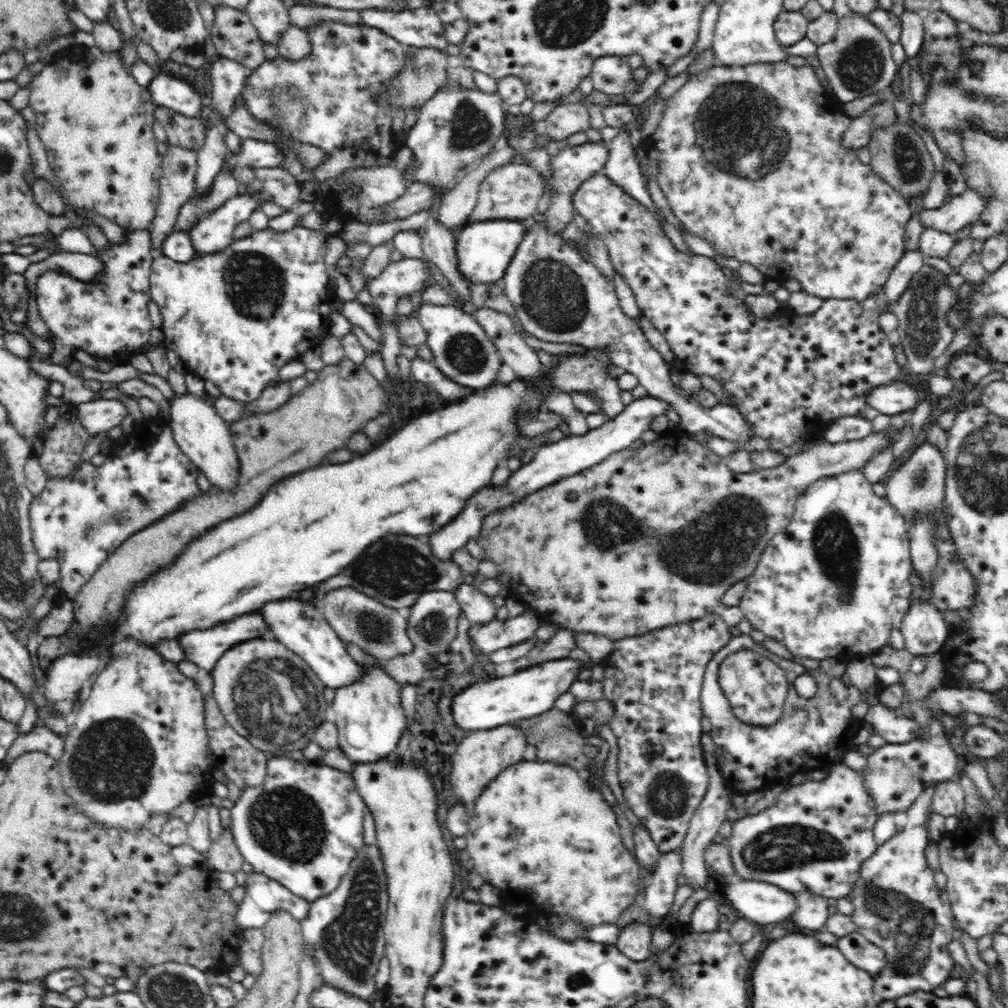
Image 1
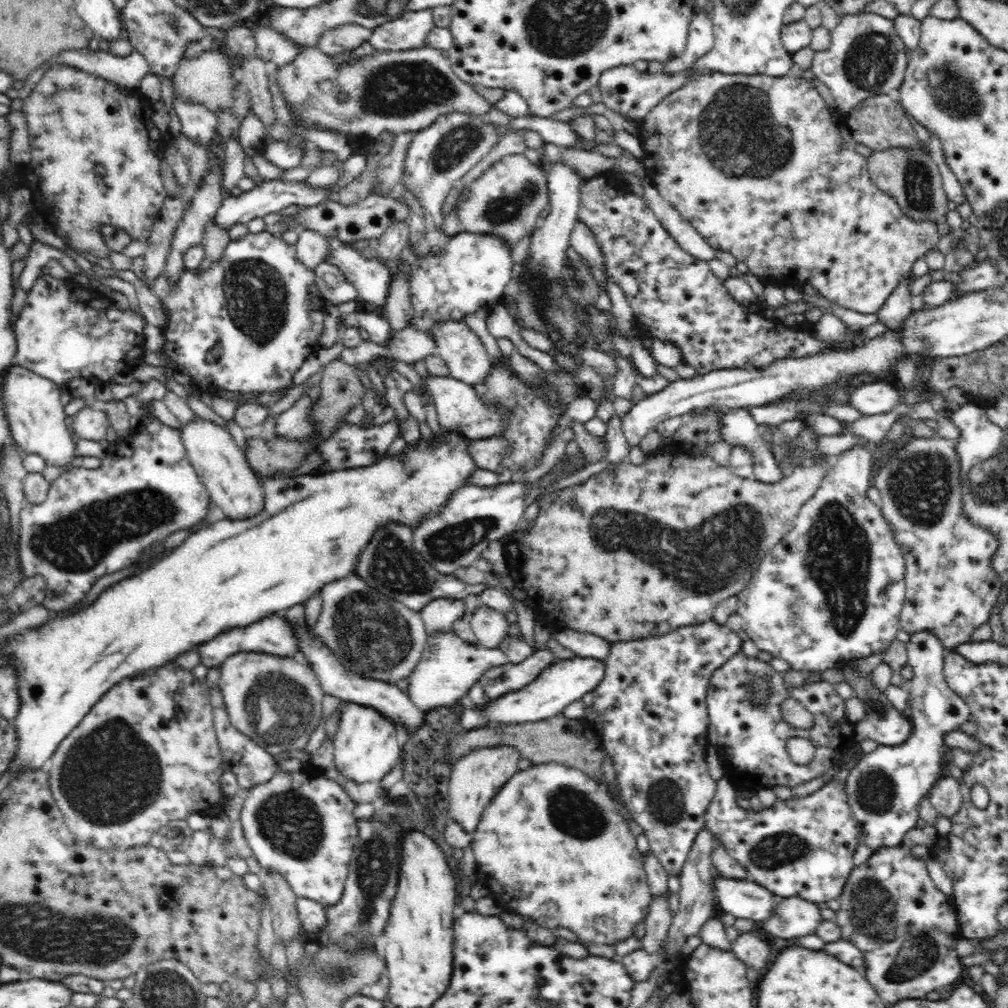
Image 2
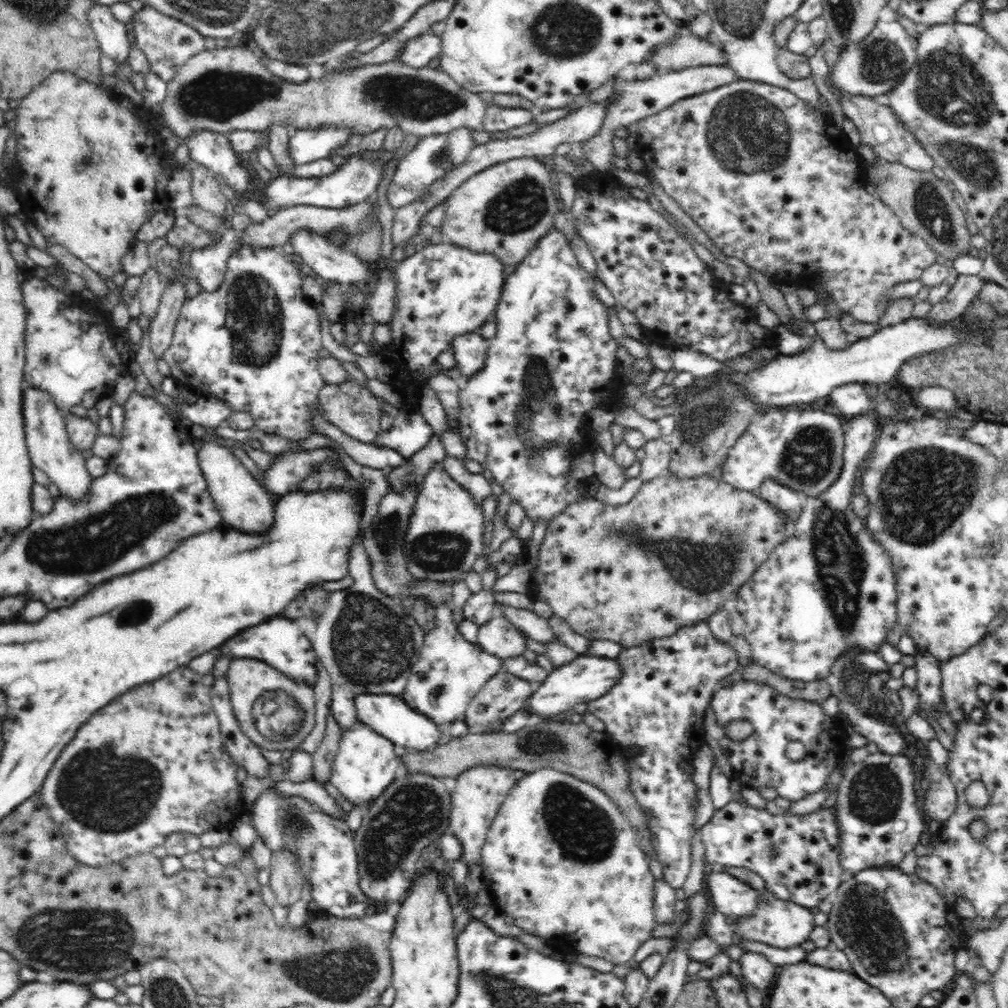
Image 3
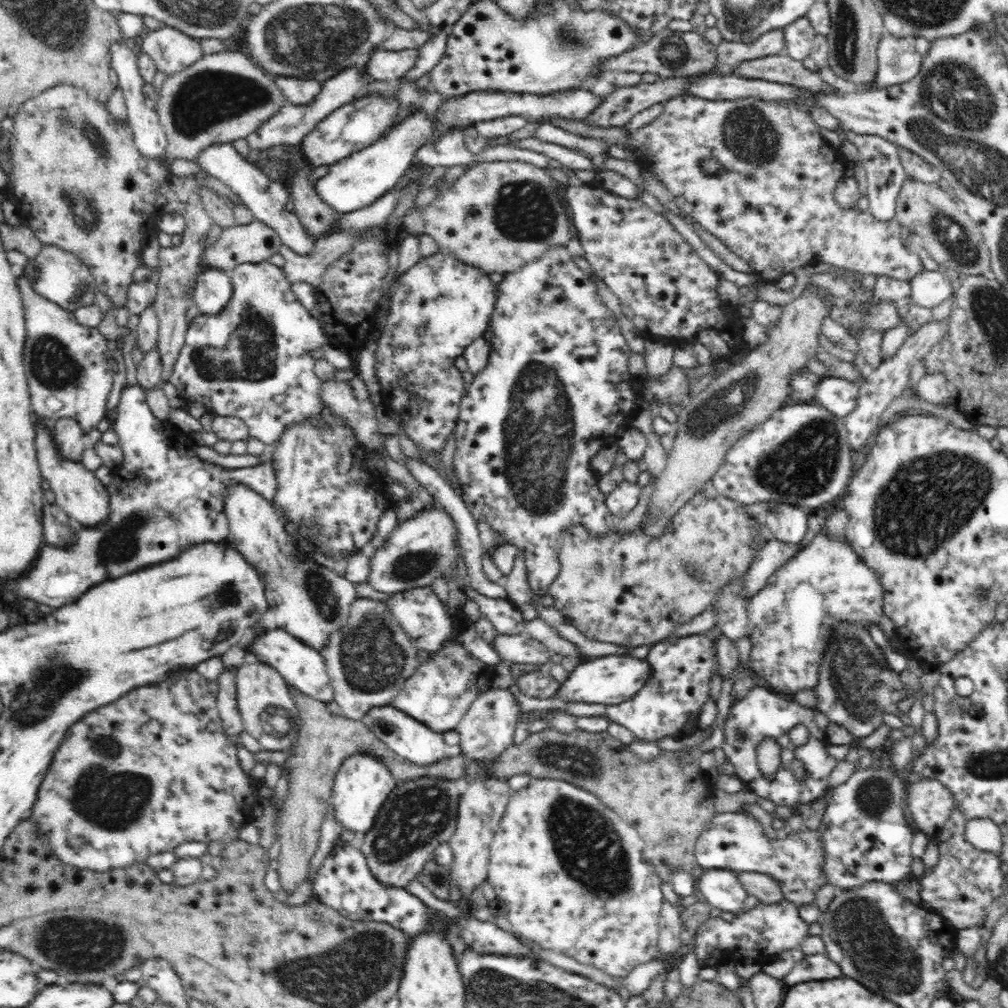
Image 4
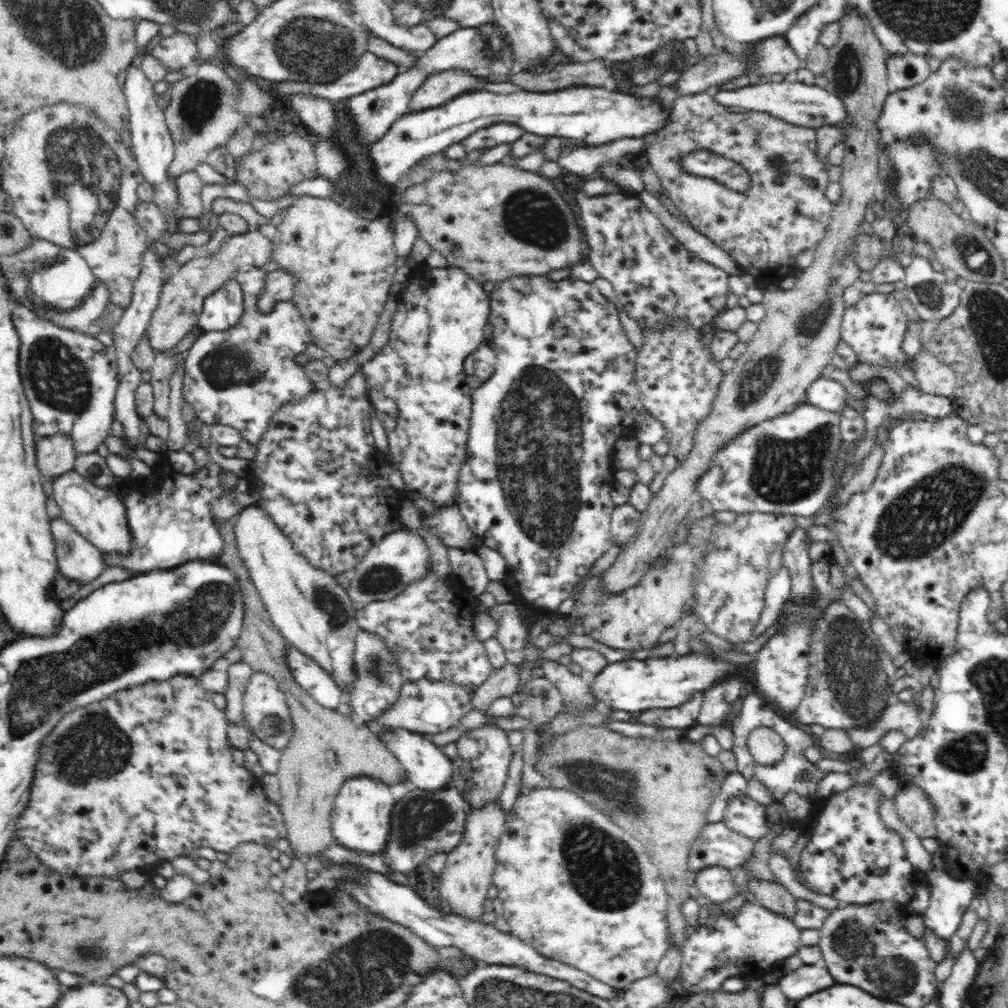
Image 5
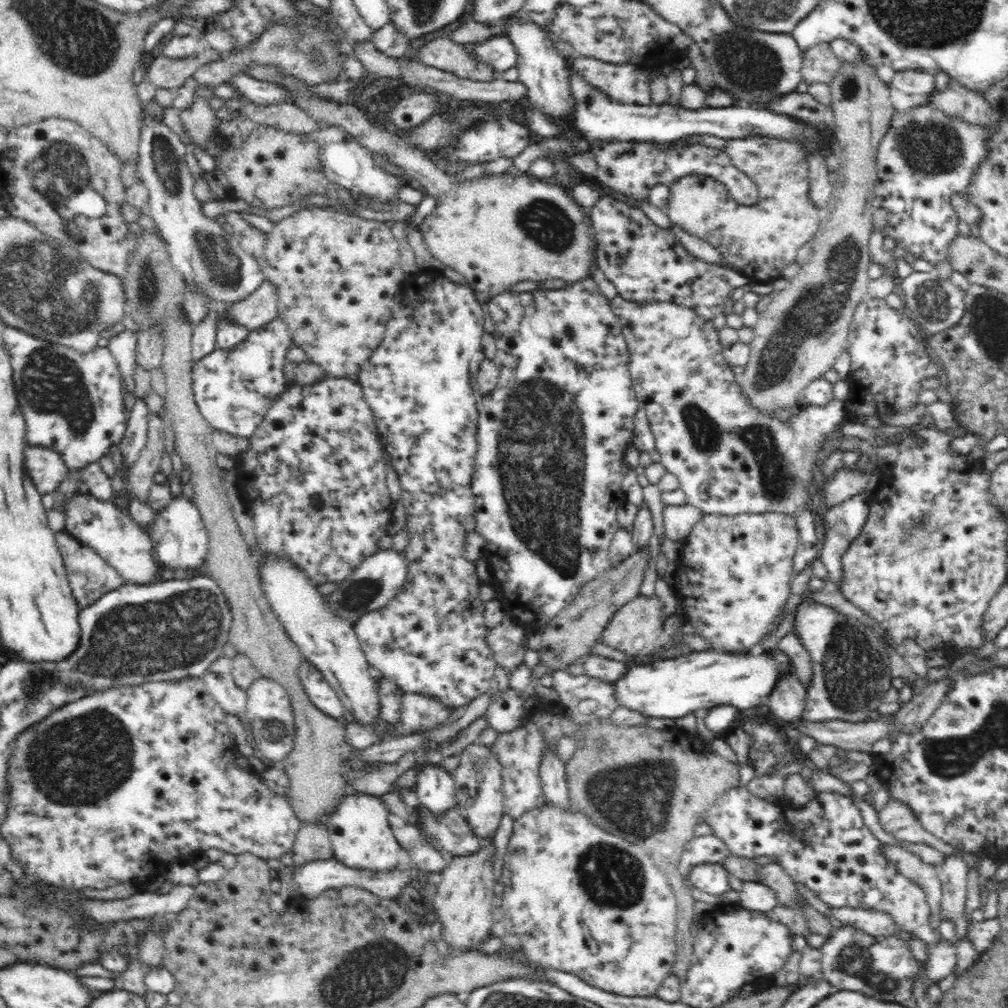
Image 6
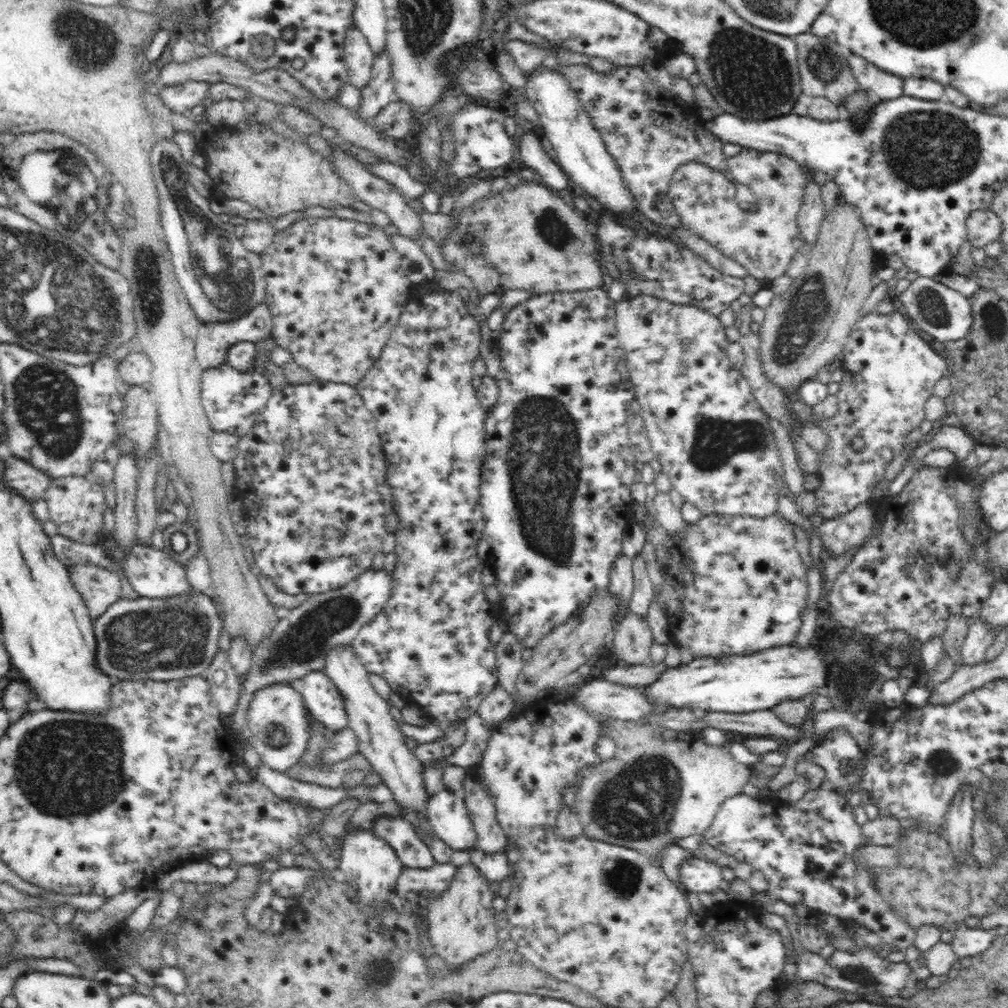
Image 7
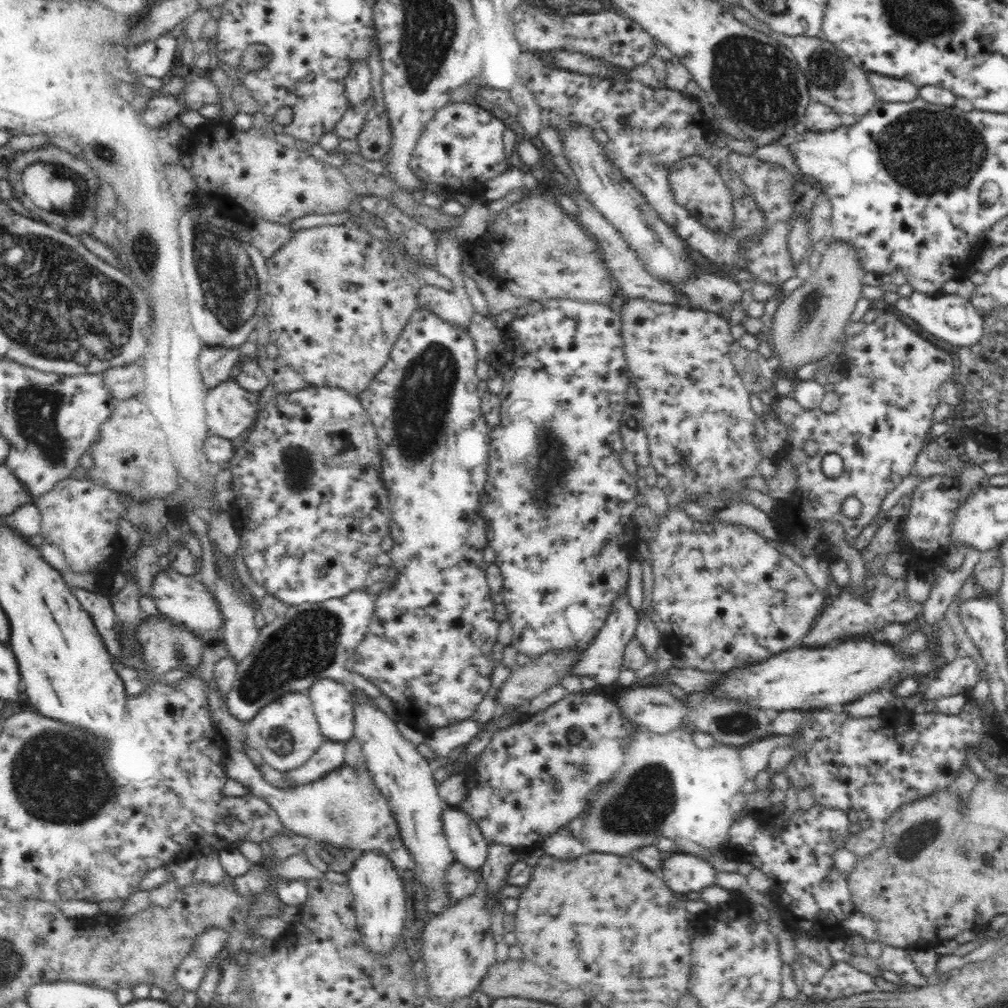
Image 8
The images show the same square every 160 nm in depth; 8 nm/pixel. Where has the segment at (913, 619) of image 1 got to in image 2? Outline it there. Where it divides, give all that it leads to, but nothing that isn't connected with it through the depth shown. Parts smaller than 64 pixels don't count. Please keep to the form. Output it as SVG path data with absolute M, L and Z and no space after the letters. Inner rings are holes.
M922 630L922 632L914 632L914 634L910 634L910 639L906 643L907 644L907 651L908 651L908 665L912 667L914 670L914 678L907 684L907 689L909 692L909 704L912 706L912 722L914 723L914 732L910 735L910 738L906 739L905 743L892 746L892 745L878 745L878 747L870 752L866 753L864 757L862 757L851 769L848 774L846 780L846 793L848 794L847 801L849 802L853 819L856 822L861 824L861 832L863 841L861 842L862 846L866 846L868 850L871 850L873 853L876 853L882 846L900 846L903 844L904 836L906 836L906 832L910 832L912 828L915 828L921 824L920 818L918 816L918 806L920 804L920 800L928 796L930 790L934 788L938 779L941 779L943 776L946 775L945 765L944 765L944 758L946 758L946 752L949 750L949 747L945 745L945 739L943 738L944 735L953 732L954 730L959 729L959 727L968 720L971 720L972 713L970 713L970 707L964 702L963 699L960 699L958 695L953 693L953 691L947 686L945 682L945 677L943 676L943 665L944 665L944 654L947 652L944 649L944 645L942 642L939 641L939 638L933 636L931 632L927 630Z

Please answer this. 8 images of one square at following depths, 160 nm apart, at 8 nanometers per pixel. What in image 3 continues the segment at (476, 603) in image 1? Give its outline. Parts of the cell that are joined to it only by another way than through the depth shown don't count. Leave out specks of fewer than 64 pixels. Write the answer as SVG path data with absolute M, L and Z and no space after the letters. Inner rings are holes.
M499 613L478 628L477 639L477 644L486 653L502 660L523 656L527 648L519 628Z

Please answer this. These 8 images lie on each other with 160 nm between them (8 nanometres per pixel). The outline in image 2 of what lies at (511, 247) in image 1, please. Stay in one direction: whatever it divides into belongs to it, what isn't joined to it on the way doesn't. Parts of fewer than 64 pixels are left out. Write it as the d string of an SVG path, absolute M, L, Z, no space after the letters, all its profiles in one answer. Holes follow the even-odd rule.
M464 231L451 236L449 242L444 246L444 250L438 256L434 256L434 253L428 253L418 258L411 265L404 265L412 307L414 307L414 314L412 314L410 323L434 339L432 328L438 322L446 322L446 320L464 321L466 316L475 314L485 307L490 309L502 302L504 288L512 280L512 270L514 270L511 251L511 248L496 235L476 235Z

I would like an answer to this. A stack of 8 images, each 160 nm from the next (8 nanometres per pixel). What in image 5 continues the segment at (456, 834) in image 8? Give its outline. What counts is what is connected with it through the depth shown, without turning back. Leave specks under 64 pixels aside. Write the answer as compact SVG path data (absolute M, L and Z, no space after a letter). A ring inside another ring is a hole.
M402 729L390 733L382 731L377 736L386 748L390 749L402 763L402 766L406 769L412 788L432 791L432 793L448 788L449 780L453 776L451 760L440 751L439 746L430 743L428 736Z

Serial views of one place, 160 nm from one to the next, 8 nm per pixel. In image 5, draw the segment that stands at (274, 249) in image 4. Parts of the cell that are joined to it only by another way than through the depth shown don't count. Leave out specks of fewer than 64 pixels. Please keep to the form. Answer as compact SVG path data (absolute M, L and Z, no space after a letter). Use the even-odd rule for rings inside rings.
M248 230L244 235L233 235L226 239L220 245L215 245L218 252L209 255L207 257L196 257L189 260L184 265L176 268L175 275L170 277L161 288L159 296L159 302L152 318L148 323L145 334L147 334L150 346L155 353L166 352L166 350L172 350L186 334L198 325L198 321L203 312L204 300L212 294L212 292L220 291L224 284L229 279L236 279L238 271L248 270L252 267L261 267L271 260L272 240L265 238L259 230Z

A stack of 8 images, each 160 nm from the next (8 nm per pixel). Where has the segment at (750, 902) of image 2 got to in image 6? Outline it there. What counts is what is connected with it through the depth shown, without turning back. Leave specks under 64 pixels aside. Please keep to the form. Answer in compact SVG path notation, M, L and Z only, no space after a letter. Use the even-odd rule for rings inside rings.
M706 863L693 866L686 878L695 886L695 892L707 892L721 896L730 889L728 884L729 872L720 863Z

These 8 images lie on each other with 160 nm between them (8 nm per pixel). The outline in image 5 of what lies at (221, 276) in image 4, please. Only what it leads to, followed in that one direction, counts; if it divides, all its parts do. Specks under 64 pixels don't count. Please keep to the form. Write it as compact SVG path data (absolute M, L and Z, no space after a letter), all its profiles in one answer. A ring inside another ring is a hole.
M229 279L220 291L212 292L204 301L198 326L208 332L232 328L245 310L244 293L236 279Z

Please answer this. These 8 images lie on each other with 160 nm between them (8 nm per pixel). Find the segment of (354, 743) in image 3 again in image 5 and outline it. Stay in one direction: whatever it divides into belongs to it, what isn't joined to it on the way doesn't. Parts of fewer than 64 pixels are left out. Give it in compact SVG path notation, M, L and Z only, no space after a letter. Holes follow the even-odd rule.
M357 775L348 779L342 784L331 812L333 838L348 850L380 855L390 834L390 814L395 804L390 788L382 781L367 776Z

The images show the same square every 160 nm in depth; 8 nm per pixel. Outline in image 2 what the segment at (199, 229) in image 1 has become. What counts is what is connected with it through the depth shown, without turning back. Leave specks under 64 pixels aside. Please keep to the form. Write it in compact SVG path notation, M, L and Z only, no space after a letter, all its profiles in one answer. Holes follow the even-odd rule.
M279 180L263 181L249 192L236 192L223 200L217 214L214 216L214 224L221 228L230 229L233 224L250 222L254 218L263 218L269 213L281 213L290 206L314 207L329 200L330 189L314 189L305 182L279 182Z

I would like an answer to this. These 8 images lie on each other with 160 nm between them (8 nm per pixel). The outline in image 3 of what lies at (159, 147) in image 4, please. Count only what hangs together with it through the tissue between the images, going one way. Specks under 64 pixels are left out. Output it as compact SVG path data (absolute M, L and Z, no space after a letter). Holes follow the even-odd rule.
M93 2L88 8L88 21L101 52L112 58L114 62L126 64L131 48L126 25L112 14L109 6L97 2Z

